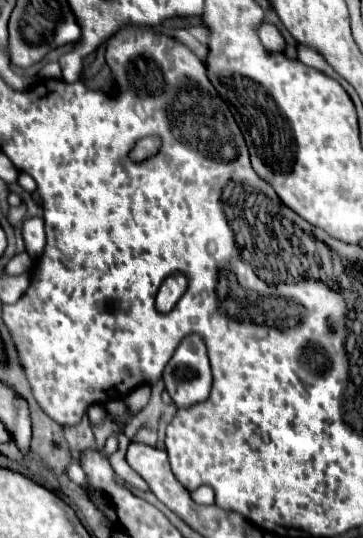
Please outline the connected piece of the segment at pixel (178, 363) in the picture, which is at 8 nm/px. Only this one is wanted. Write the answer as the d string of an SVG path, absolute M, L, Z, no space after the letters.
M187 336L163 372L165 388L177 408L203 402L211 392L211 366L201 336Z

